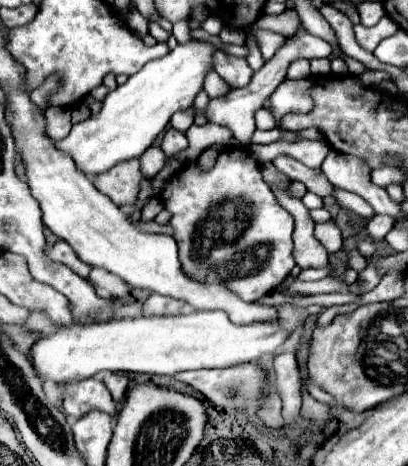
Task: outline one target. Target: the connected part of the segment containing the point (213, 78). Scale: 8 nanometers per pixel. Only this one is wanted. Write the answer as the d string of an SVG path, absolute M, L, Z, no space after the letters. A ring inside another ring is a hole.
M214 70L207 73L203 88L211 99L226 95L230 89Z

